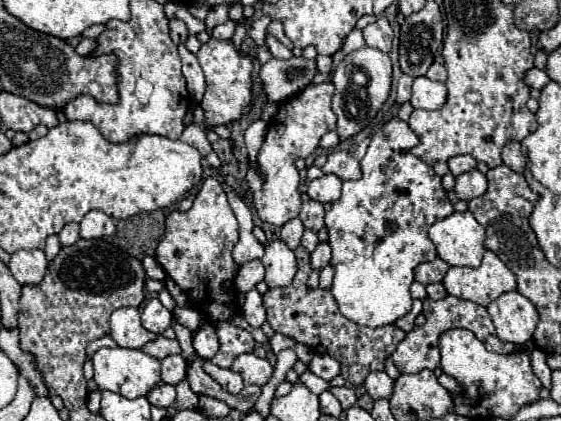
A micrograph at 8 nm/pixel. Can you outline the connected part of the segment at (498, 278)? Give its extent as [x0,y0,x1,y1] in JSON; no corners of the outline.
[443,251,517,307]

